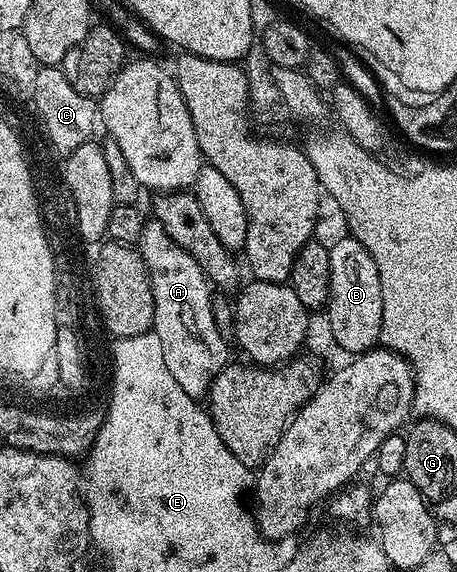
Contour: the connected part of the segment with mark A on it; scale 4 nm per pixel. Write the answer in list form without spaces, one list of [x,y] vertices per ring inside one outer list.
[[[150,219],[145,222],[136,248],[144,259],[152,287],[152,332],[160,335],[164,363],[168,363],[168,371],[172,373],[172,379],[180,383],[184,395],[205,398],[216,374],[231,360],[231,346],[216,329],[212,315],[212,286],[196,259],[192,259],[192,255],[188,255],[188,251],[184,251],[184,247],[180,247],[180,243],[176,243],[176,239],[172,239],[158,221]]]

